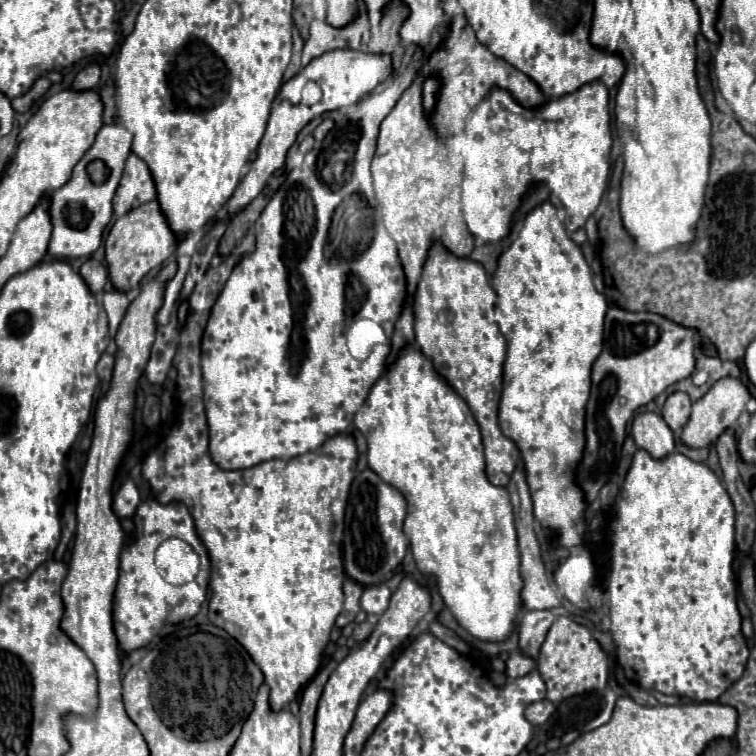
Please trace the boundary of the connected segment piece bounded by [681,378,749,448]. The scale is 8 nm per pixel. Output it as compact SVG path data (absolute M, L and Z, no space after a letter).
M721 378L719 382L715 382L715 386L697 402L693 402L693 412L689 422L685 424L683 432L681 432L681 444L689 446L689 448L707 448L709 444L717 442L717 438L731 426L735 426L735 420L739 418L741 410L745 408L749 400L749 392L747 388L735 380L735 378Z

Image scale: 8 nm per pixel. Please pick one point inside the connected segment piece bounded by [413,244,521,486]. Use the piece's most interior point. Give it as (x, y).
(454, 307)

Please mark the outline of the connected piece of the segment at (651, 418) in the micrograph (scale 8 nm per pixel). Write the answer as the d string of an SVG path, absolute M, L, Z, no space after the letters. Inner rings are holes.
M655 412L637 414L631 424L631 434L635 444L649 452L653 458L665 458L675 452L675 437L669 426L661 424L663 420Z

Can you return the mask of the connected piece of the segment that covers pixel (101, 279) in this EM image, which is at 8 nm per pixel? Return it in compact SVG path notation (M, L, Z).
M89 258L89 260L81 266L79 274L83 276L83 280L87 282L87 286L89 286L89 290L91 290L93 294L101 292L103 286L105 286L105 282L107 282L107 278L109 278L107 268L105 268L99 260L95 260L95 258Z

